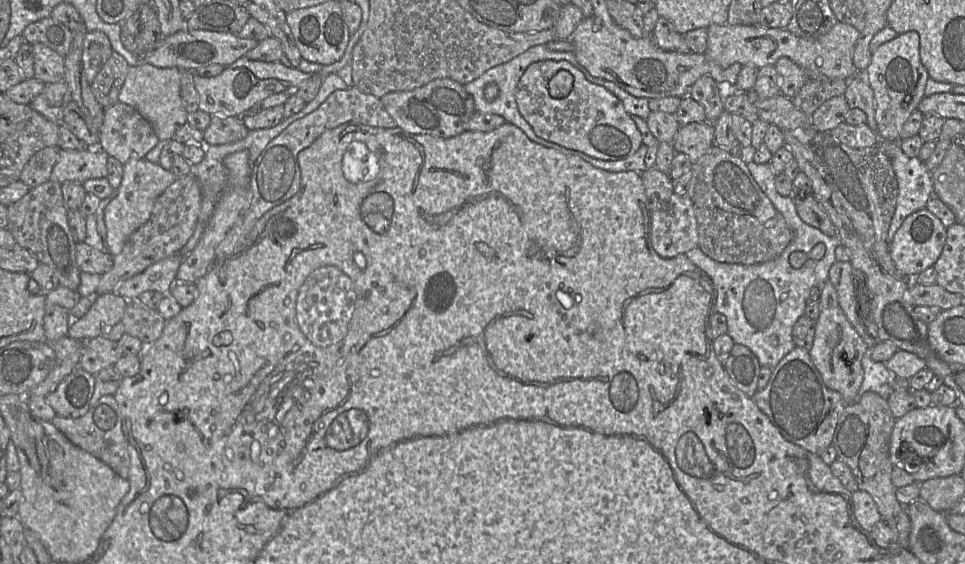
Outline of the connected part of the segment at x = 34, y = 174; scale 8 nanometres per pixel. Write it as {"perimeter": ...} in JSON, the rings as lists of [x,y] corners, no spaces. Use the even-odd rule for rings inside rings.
{"perimeter":[[[51,146],[36,152],[26,163],[20,175],[20,180],[30,188],[49,181],[58,158],[58,151],[59,147]]]}

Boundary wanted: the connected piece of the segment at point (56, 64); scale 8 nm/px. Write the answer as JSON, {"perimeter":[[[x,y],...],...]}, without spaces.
{"perimeter":[[[42,43],[32,44],[34,78],[52,84],[64,81],[64,57]]]}

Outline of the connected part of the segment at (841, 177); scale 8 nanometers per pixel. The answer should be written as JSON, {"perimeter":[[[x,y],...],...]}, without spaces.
{"perimeter":[[[816,131],[811,147],[824,179],[839,199],[866,249],[889,274],[912,281],[896,269],[887,242],[898,198],[898,182],[889,157],[877,147],[851,148],[834,138],[830,131]]]}

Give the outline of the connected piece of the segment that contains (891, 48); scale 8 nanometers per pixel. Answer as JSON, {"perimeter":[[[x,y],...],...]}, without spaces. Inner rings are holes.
{"perimeter":[[[908,31],[880,45],[872,53],[866,73],[874,92],[876,132],[883,141],[899,142],[902,127],[924,98],[926,83],[930,78],[920,59],[919,34]]]}

